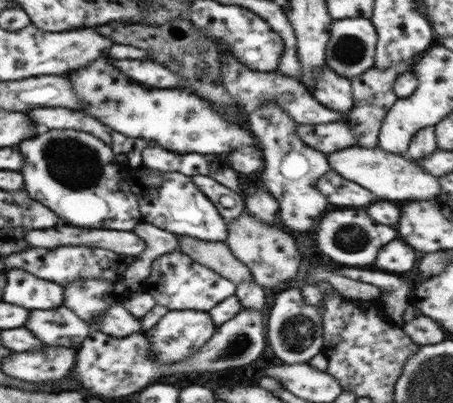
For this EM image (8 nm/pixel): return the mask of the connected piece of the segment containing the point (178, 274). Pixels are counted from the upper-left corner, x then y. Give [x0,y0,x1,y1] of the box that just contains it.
[145,250,236,312]

